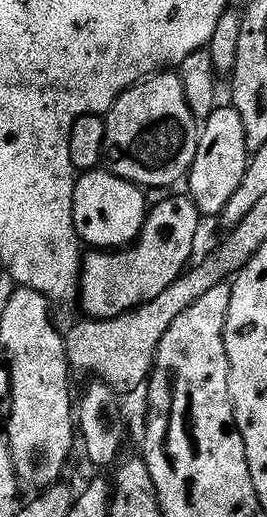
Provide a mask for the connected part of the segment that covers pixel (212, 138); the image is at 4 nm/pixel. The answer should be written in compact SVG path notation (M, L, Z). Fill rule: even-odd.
M220 105L206 115L207 122L205 118L199 131L197 156L191 165L189 197L203 216L222 215L225 204L229 204L233 192L237 192L247 171L249 151L245 140L245 124L241 124L241 116L235 111L234 105L226 105Z

